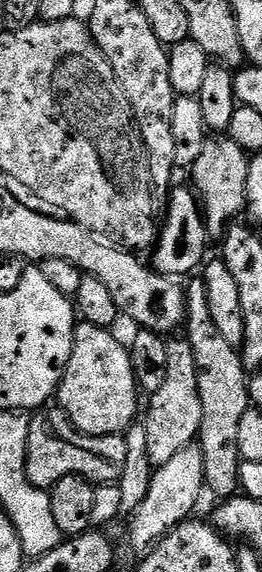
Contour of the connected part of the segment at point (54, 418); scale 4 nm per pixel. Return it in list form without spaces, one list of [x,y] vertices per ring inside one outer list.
[[[58,408],[40,409],[30,415],[30,420],[27,478],[34,486],[50,491],[51,487],[57,484],[57,480],[70,474],[86,478],[92,484],[118,483],[125,468],[126,437],[118,434],[109,436],[82,434]]]

